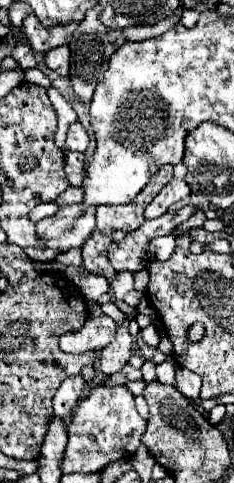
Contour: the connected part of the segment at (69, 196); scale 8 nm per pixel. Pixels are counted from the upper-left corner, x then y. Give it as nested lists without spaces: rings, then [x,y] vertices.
[[[70,186],[66,192],[62,192],[54,202],[58,206],[68,206],[68,204],[78,204],[82,202],[82,196],[84,196],[84,190],[82,188],[76,188],[76,186]]]

